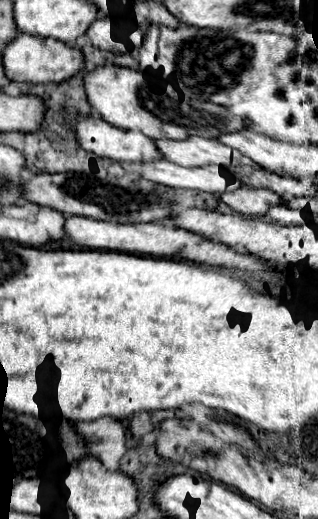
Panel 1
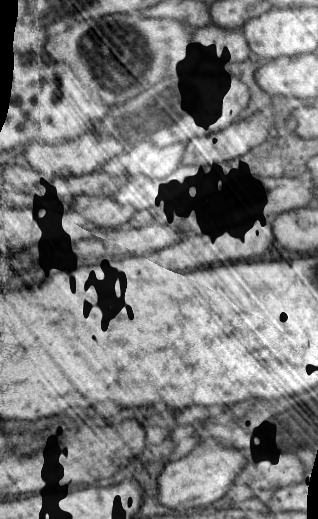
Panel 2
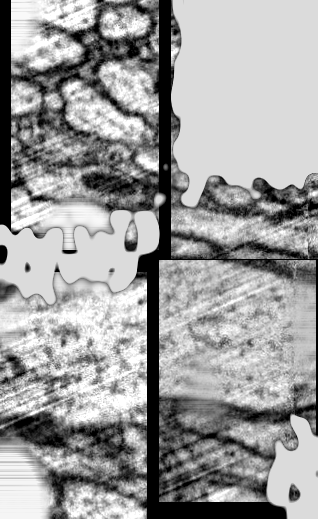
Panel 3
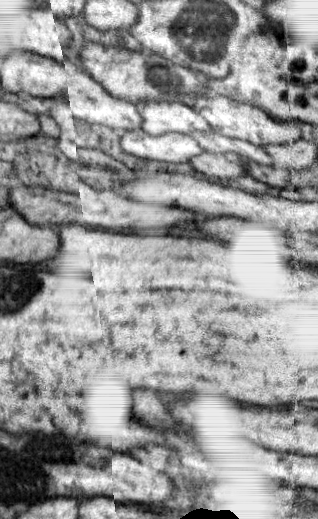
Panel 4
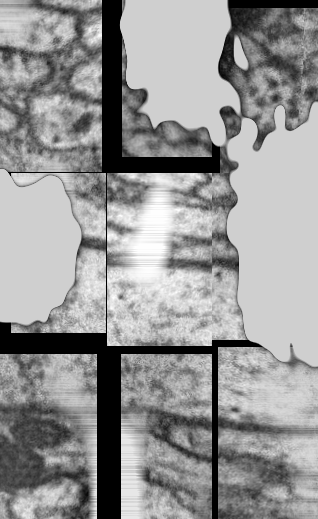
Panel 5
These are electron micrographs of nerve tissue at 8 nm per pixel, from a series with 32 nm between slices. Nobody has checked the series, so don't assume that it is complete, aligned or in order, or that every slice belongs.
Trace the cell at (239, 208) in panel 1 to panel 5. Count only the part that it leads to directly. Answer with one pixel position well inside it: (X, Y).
(218, 187)

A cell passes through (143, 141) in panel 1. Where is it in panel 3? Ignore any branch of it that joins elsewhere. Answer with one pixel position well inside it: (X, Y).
(85, 110)

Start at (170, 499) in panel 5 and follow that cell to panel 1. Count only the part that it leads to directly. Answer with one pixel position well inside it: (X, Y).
(95, 499)

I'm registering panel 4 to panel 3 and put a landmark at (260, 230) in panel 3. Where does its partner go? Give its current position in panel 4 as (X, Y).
(246, 207)

